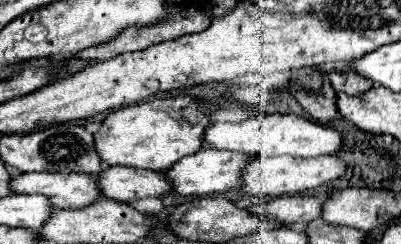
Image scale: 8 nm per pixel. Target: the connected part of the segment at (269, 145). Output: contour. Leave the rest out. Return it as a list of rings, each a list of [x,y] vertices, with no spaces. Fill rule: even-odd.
[[[267,114],[253,116],[245,122],[215,122],[205,130],[205,146],[219,150],[237,150],[249,156],[323,156],[341,148],[343,134],[315,120],[307,120],[297,114]]]

